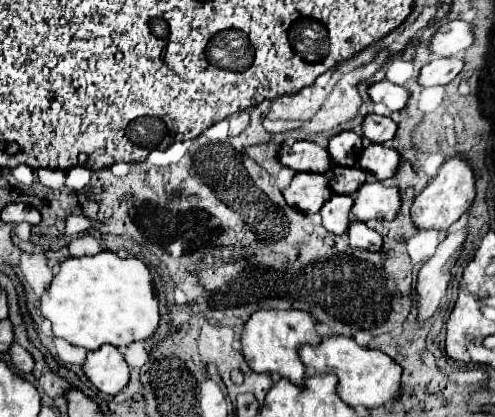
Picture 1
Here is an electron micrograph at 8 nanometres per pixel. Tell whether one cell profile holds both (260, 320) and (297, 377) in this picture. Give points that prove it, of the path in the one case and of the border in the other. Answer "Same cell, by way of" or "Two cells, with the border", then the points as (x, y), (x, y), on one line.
Same cell, by way of (276, 352)

